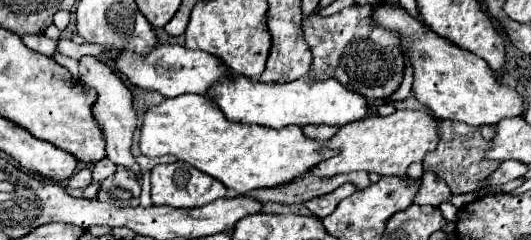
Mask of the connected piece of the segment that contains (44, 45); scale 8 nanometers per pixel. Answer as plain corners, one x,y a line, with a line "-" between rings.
32,35
32,37
24,37
22,41
26,47
30,47
32,51
38,51
42,55
52,57
56,53
56,41
48,39
46,35

